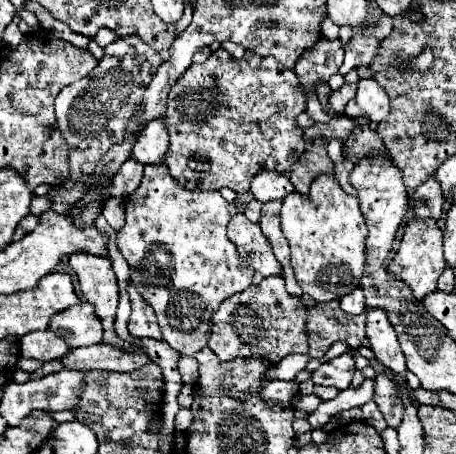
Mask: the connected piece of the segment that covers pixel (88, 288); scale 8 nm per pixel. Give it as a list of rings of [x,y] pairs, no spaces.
[[[85,252],[71,254],[69,266],[79,278],[81,292],[87,302],[95,306],[95,314],[103,324],[103,342],[113,344],[115,348],[139,348],[133,342],[127,342],[115,332],[115,310],[119,302],[119,288],[115,274],[111,270],[111,260],[103,256],[87,256]]]

